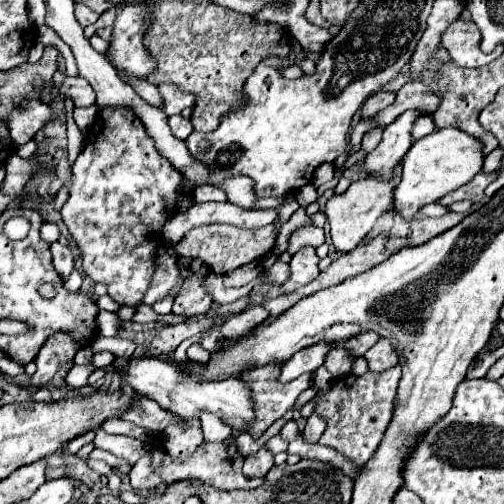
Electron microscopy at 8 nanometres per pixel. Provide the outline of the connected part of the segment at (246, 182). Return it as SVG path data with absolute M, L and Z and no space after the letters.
M245 175L227 177L225 181L221 181L219 189L225 191L227 201L231 201L233 205L239 205L243 209L255 209L255 203L259 199L255 193L253 179L245 177Z

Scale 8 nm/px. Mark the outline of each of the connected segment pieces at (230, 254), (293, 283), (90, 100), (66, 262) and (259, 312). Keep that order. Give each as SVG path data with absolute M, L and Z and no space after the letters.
M205 225L205 227L195 227L183 235L183 239L177 243L177 255L181 257L201 257L207 267L217 273L225 275L241 265L247 265L251 261L257 261L265 257L275 243L275 233L273 225L265 225L259 229L241 229L233 225Z
M301 249L301 253L295 253L291 259L291 277L279 285L281 293L293 293L299 287L311 283L317 275L319 275L319 257L315 253L315 249Z
M81 75L65 77L65 81L61 85L61 93L69 95L73 99L75 107L91 107L91 105L95 105L93 87Z
M55 241L55 243L49 245L49 251L53 255L53 267L57 269L57 273L63 279L67 279L71 275L71 271L73 271L73 255L71 255L69 247L65 247L59 241Z
M249 303L241 313L233 315L223 327L221 333L225 339L235 339L241 337L243 333L247 333L249 329L257 327L257 323L263 323L269 317L269 311L265 307L261 307L259 303Z

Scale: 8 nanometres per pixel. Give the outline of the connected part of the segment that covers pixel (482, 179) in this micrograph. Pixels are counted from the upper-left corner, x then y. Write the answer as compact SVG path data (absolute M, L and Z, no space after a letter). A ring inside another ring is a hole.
M479 173L477 177L473 177L473 181L469 181L467 185L463 185L461 189L445 195L439 203L441 205L451 205L455 201L461 201L461 199L467 199L471 203L479 203L483 199L483 191L485 187L489 185L489 181L493 181L493 175L485 175L485 173Z

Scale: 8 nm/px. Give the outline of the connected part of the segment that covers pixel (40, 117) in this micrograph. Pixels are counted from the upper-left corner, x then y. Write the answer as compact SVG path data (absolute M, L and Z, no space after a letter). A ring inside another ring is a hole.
M25 101L21 109L9 115L9 133L17 145L23 145L35 137L49 121L57 119L57 111L41 101Z

